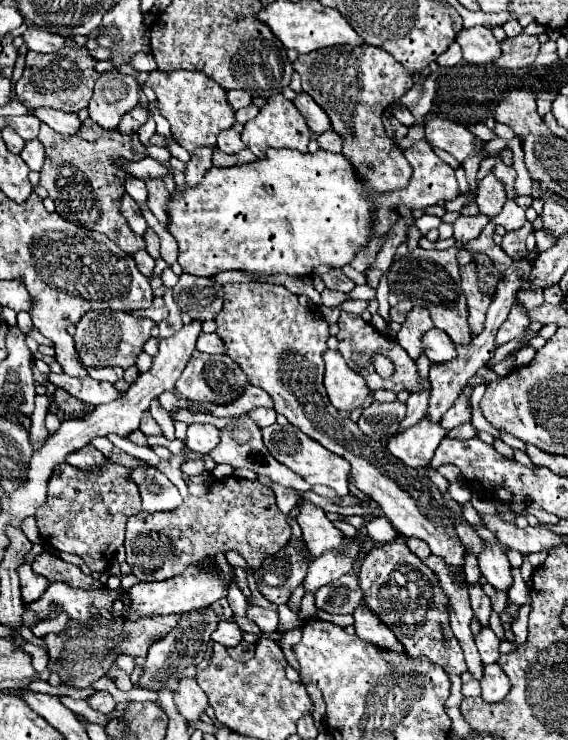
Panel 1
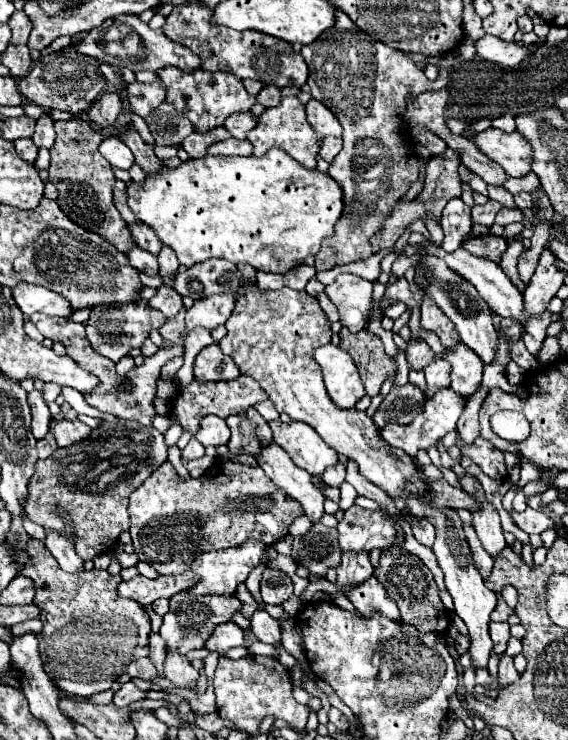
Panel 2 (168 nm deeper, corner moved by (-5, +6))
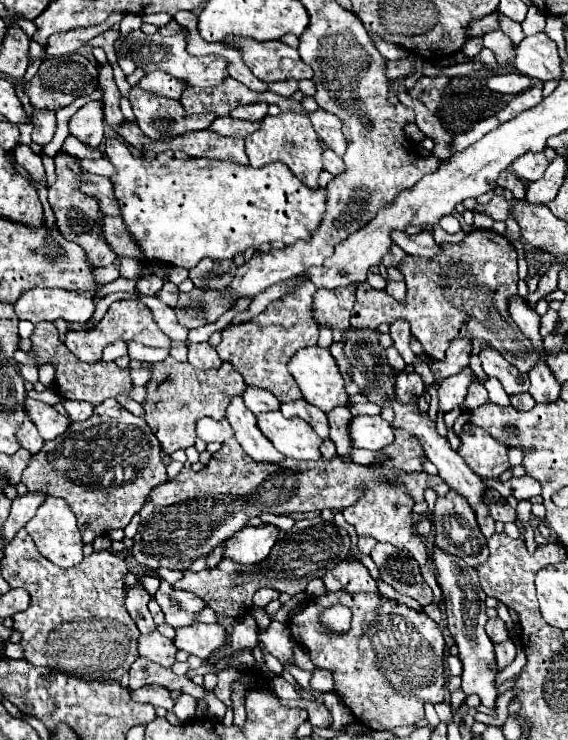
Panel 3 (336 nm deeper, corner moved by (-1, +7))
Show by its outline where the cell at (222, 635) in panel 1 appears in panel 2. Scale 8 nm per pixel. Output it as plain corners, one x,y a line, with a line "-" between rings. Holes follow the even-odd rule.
225,622
213,630
209,640
205,642
205,648
211,652
217,652
217,654
225,654
229,648
243,646
243,644
245,644
243,630
233,622

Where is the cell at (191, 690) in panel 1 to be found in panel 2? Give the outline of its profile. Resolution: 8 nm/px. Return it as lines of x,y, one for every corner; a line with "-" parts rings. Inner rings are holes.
165,650
165,662
163,662
163,674
167,680
171,680
177,688
185,688
191,682
197,682
199,672
189,664
189,660
175,650

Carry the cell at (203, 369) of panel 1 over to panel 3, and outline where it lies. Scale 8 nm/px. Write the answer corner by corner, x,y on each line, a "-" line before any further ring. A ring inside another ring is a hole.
193,343
189,345
189,363
195,369
217,369
219,365
223,365
223,361
219,359
215,347
211,347
209,343

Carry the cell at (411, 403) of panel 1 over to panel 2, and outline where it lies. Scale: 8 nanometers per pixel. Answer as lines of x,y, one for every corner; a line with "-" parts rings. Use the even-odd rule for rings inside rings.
433,360
427,368
423,368
427,386
429,386
429,396
433,396
437,390
449,386
449,362
443,360

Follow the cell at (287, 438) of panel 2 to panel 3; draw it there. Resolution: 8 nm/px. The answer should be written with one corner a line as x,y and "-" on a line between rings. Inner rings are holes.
281,411
273,413
259,413
257,425
273,441
275,449
281,451
285,457
307,461
307,459
321,459
321,443
323,439
315,433
315,429
303,421
301,417
285,419

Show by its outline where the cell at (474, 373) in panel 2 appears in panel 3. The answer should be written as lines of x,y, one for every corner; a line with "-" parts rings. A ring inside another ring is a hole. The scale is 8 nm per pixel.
471,381
469,391
467,391
467,397
465,397
465,405
463,405
463,407
467,407
467,409
475,409
477,405
483,405
483,403
487,403
487,401
489,401
489,399
487,399
487,393
485,393
483,383

